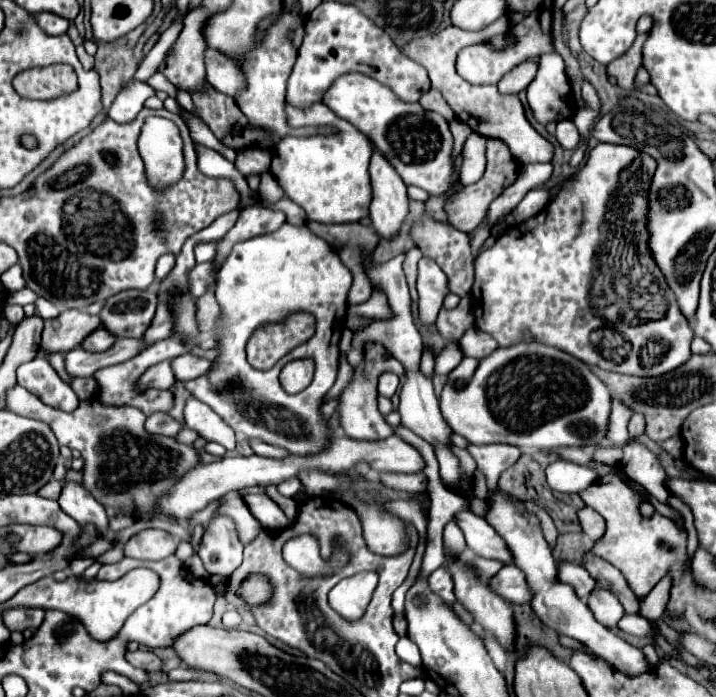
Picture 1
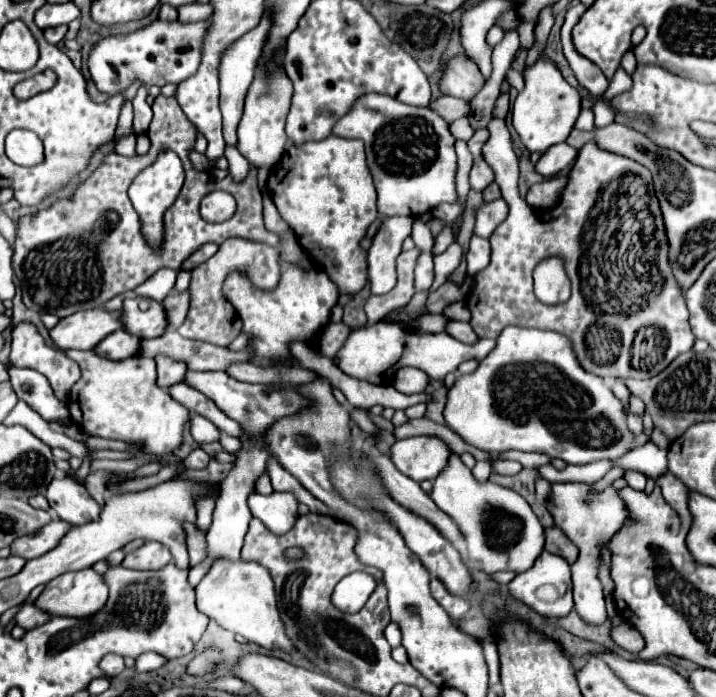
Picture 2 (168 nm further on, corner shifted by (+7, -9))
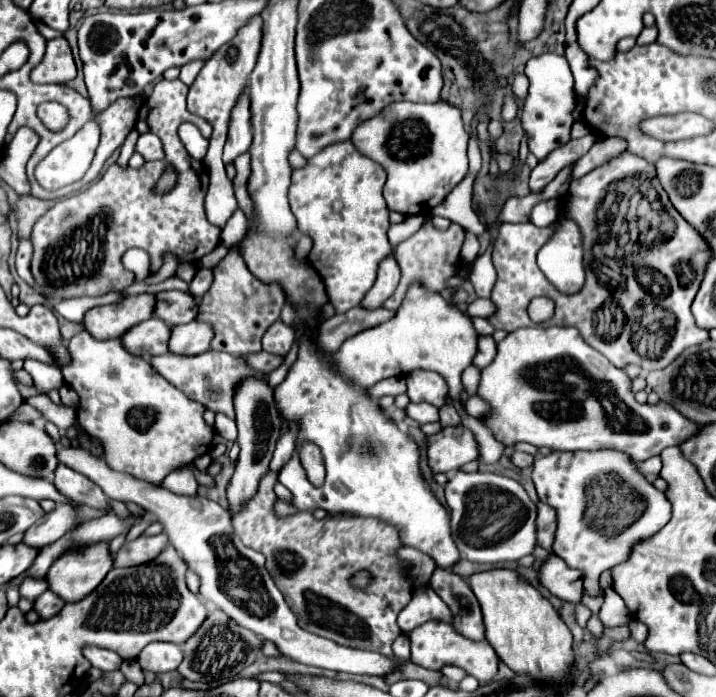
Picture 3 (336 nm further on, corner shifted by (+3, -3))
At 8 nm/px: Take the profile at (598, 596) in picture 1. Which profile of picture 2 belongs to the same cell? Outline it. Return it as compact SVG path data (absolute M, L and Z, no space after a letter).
M570 482L570 484L550 484L550 498L546 500L546 508L550 510L554 524L580 548L580 556L570 566L572 584L574 584L574 606L580 618L588 624L604 624L606 618L606 602L602 594L602 584L598 580L598 560L600 548L608 546L612 536L624 528L630 520L624 500L614 486L604 488L602 492L594 492L592 484Z

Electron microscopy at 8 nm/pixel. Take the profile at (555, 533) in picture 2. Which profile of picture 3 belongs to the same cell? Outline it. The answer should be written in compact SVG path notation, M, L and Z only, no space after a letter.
M538 504L538 544L552 552L552 544L554 544L554 534L556 534L556 510L546 506L546 504Z

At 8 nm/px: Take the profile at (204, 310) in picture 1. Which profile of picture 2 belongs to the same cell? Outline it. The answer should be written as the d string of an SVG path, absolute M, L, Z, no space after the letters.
M230 238L224 244L220 244L218 252L210 260L206 260L204 264L196 266L190 272L192 274L192 282L190 282L192 304L190 304L184 324L178 328L180 336L216 344L216 346L228 346L242 332L240 318L222 292L222 284L230 272L246 274L248 278L252 278L252 284L256 284L256 288L262 288L268 292L268 290L276 288L276 284L280 282L282 266L278 262L278 250L270 248L266 244L258 244L258 242L250 242L250 240L242 240L242 238Z

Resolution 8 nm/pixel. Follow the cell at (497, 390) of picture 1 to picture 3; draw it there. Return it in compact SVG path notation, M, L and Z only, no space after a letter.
M532 326L518 328L510 332L502 342L498 342L498 354L494 362L480 372L480 384L476 396L488 404L488 412L480 418L484 426L490 428L492 436L506 444L514 446L518 442L534 444L536 448L550 450L622 450L632 460L646 460L660 454L666 446L678 446L684 438L696 434L698 426L688 422L672 406L660 402L658 406L638 404L634 400L628 376L612 366L600 352L592 350L576 328L570 326Z

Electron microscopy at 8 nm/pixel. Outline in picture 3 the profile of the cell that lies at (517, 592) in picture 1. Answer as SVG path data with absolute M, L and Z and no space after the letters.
M556 554L544 560L538 570L538 580L548 592L552 592L562 602L578 604L584 594L584 588L580 586L580 572L568 568L566 562Z

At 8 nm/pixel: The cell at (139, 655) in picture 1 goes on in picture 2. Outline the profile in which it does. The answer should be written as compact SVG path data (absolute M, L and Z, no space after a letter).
M108 654L108 656L104 656L100 660L100 668L104 670L106 676L112 678L112 676L118 676L124 670L124 662L122 662L122 658L118 654Z

